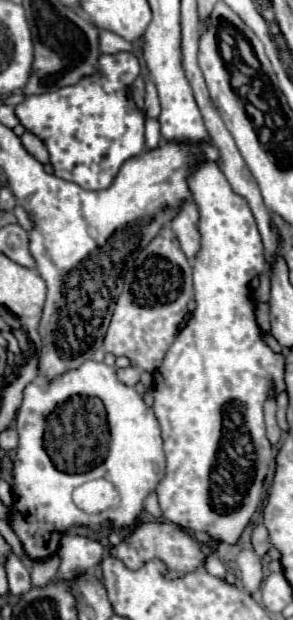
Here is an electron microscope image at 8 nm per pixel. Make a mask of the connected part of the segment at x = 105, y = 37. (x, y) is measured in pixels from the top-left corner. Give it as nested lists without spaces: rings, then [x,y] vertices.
[[[102,30],[98,40],[100,40],[100,52],[102,54],[116,54],[116,52],[122,52],[122,50],[132,50],[130,42],[126,42],[124,38],[120,38],[118,34],[108,32],[108,30]]]

